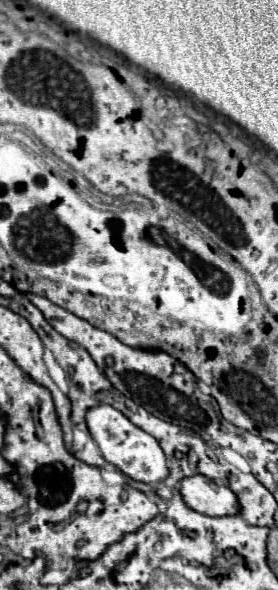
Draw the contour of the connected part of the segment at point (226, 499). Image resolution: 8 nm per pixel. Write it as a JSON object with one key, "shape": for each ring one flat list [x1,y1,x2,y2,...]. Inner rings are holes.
{"shape":[[189,476,179,482,179,492,185,504,207,516,231,516,239,512,237,496,207,476]]}

